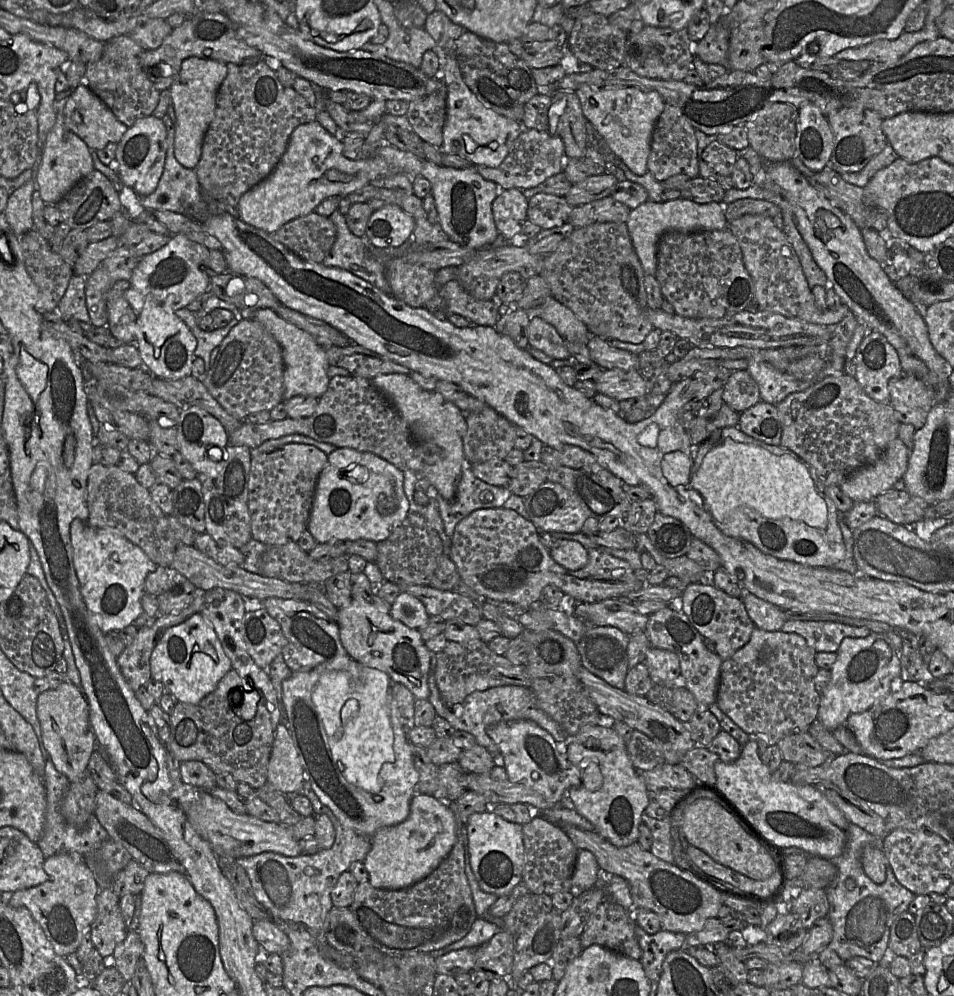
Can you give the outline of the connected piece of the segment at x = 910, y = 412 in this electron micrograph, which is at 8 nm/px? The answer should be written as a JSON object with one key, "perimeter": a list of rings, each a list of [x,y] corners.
{"perimeter":[[[903,374],[889,381],[889,404],[897,420],[911,424],[915,429],[924,426],[927,416],[934,405],[931,391],[913,375]]]}

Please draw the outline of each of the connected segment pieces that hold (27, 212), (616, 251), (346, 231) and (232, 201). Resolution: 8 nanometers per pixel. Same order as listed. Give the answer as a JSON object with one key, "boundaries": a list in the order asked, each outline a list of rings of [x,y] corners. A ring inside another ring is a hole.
{"boundaries":[[[[28,181],[8,197],[5,215],[13,233],[22,236],[34,229],[32,196],[34,181]]],[[[594,223],[576,228],[555,251],[544,258],[540,275],[548,283],[554,298],[573,311],[586,324],[592,336],[607,341],[640,344],[654,329],[647,316],[646,274],[633,247],[627,223]]],[[[337,209],[331,216],[336,227],[336,240],[322,264],[349,271],[355,276],[390,294],[385,277],[385,262],[373,257],[364,238],[354,235],[347,226],[345,216]]],[[[267,59],[254,63],[226,63],[226,66],[227,76],[217,92],[214,117],[205,133],[195,173],[210,206],[209,212],[227,212],[239,217],[237,205],[242,195],[273,171],[285,153],[293,131],[299,125],[315,121],[319,109],[309,105],[293,88],[285,87]]]]}

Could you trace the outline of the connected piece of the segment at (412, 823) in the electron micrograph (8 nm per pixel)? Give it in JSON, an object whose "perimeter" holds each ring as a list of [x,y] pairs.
{"perimeter":[[[416,793],[411,800],[409,816],[403,822],[401,822],[397,825],[394,825],[394,826],[382,828],[382,829],[378,830],[371,837],[371,849],[368,852],[366,858],[364,859],[363,864],[369,874],[368,882],[374,888],[388,889],[388,890],[398,890],[398,889],[407,888],[407,887],[423,880],[427,876],[429,876],[438,867],[438,865],[451,852],[452,848],[458,841],[458,825],[457,825],[456,817],[455,817],[453,811],[449,807],[450,803],[451,802],[447,802],[447,803],[441,802],[441,800],[435,798],[431,794]]]}

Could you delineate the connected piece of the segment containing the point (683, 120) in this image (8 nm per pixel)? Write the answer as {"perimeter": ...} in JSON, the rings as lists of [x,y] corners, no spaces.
{"perimeter":[[[669,103],[665,104],[664,110],[654,127],[647,168],[660,182],[678,174],[685,174],[690,179],[699,176],[698,144],[695,128],[678,107]]]}

